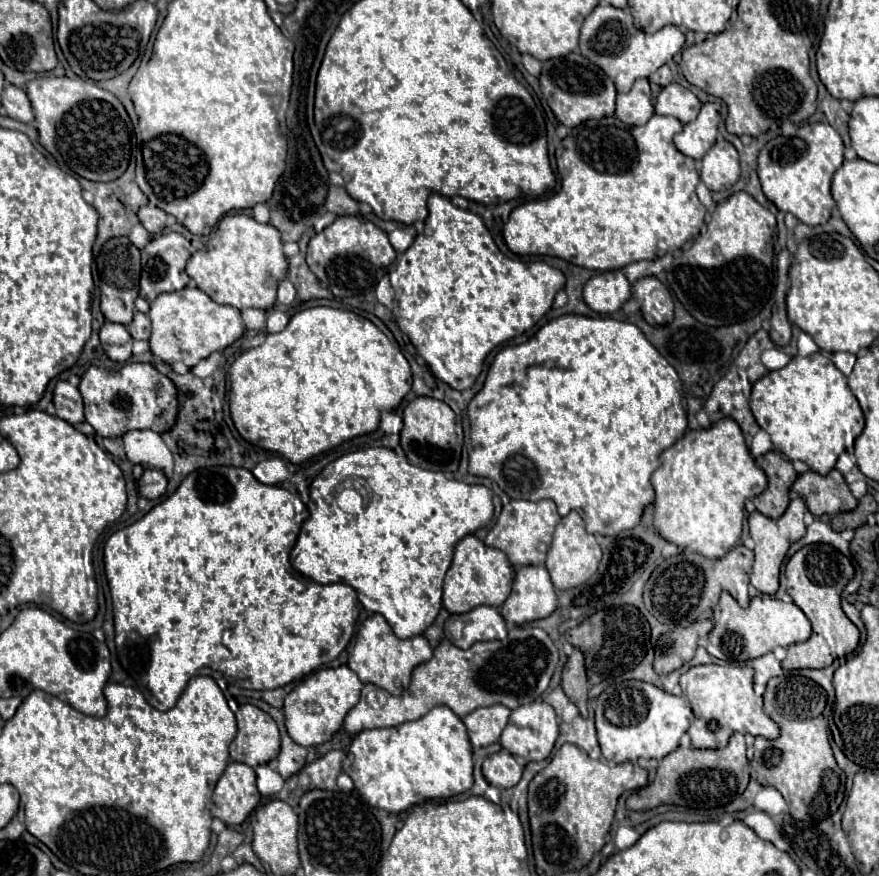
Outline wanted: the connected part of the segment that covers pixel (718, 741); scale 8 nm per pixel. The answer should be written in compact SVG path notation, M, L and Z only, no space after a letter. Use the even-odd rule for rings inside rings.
M698 665L690 667L680 677L680 687L684 697L690 701L692 711L700 727L696 725L698 735L694 741L696 749L720 749L726 747L732 733L750 733L750 735L762 735L766 739L778 737L778 725L764 713L762 701L756 699L752 689L752 677L755 671L752 667L736 667L736 665Z

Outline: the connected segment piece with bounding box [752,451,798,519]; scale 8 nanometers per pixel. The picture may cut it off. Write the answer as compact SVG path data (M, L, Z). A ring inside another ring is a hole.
M768 451L760 455L756 459L756 465L766 473L768 487L764 489L764 493L756 495L752 503L762 515L776 519L786 511L790 503L788 491L794 479L798 477L798 473L794 471L790 459L786 459L782 453L776 453L776 451Z

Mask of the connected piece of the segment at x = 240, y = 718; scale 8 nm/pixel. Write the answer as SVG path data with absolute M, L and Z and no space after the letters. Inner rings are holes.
M252 704L240 705L235 713L236 737L230 743L232 761L250 767L264 765L280 751L280 733L276 721Z

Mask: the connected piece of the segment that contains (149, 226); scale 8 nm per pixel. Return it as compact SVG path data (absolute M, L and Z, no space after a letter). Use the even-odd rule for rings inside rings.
M146 205L146 207L142 207L142 209L138 211L140 223L142 223L142 225L146 227L146 231L152 233L152 235L158 235L158 233L164 231L166 217L168 217L168 215L166 215L162 209L154 207L154 205Z

